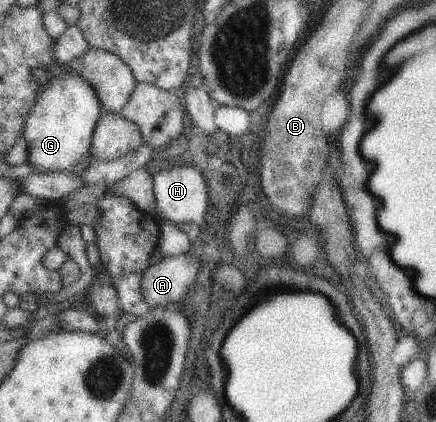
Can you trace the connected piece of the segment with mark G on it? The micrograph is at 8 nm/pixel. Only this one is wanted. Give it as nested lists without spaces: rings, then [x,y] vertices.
[[[57,72],[40,91],[24,123],[23,141],[28,153],[27,164],[40,174],[71,171],[87,158],[92,133],[100,118],[101,104],[97,93],[79,75],[58,75]]]

